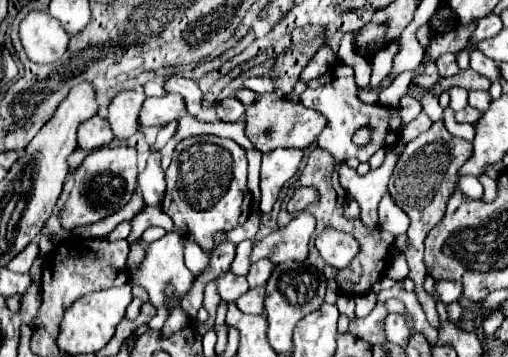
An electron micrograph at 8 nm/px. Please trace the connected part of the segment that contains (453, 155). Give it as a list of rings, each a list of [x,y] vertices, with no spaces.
[[[443,120],[433,122],[433,126],[419,134],[415,140],[411,140],[405,150],[399,154],[397,166],[393,170],[393,176],[389,180],[389,194],[393,202],[411,218],[411,226],[407,230],[407,250],[405,258],[409,264],[409,278],[415,282],[415,294],[423,306],[423,312],[427,314],[427,322],[439,330],[441,328],[441,318],[435,308],[435,302],[431,300],[431,294],[423,290],[423,278],[425,278],[425,264],[423,264],[423,248],[425,248],[425,238],[429,230],[441,220],[445,214],[445,206],[449,196],[453,194],[453,188],[457,184],[457,172],[461,164],[471,156],[473,148],[471,142],[453,136]]]

